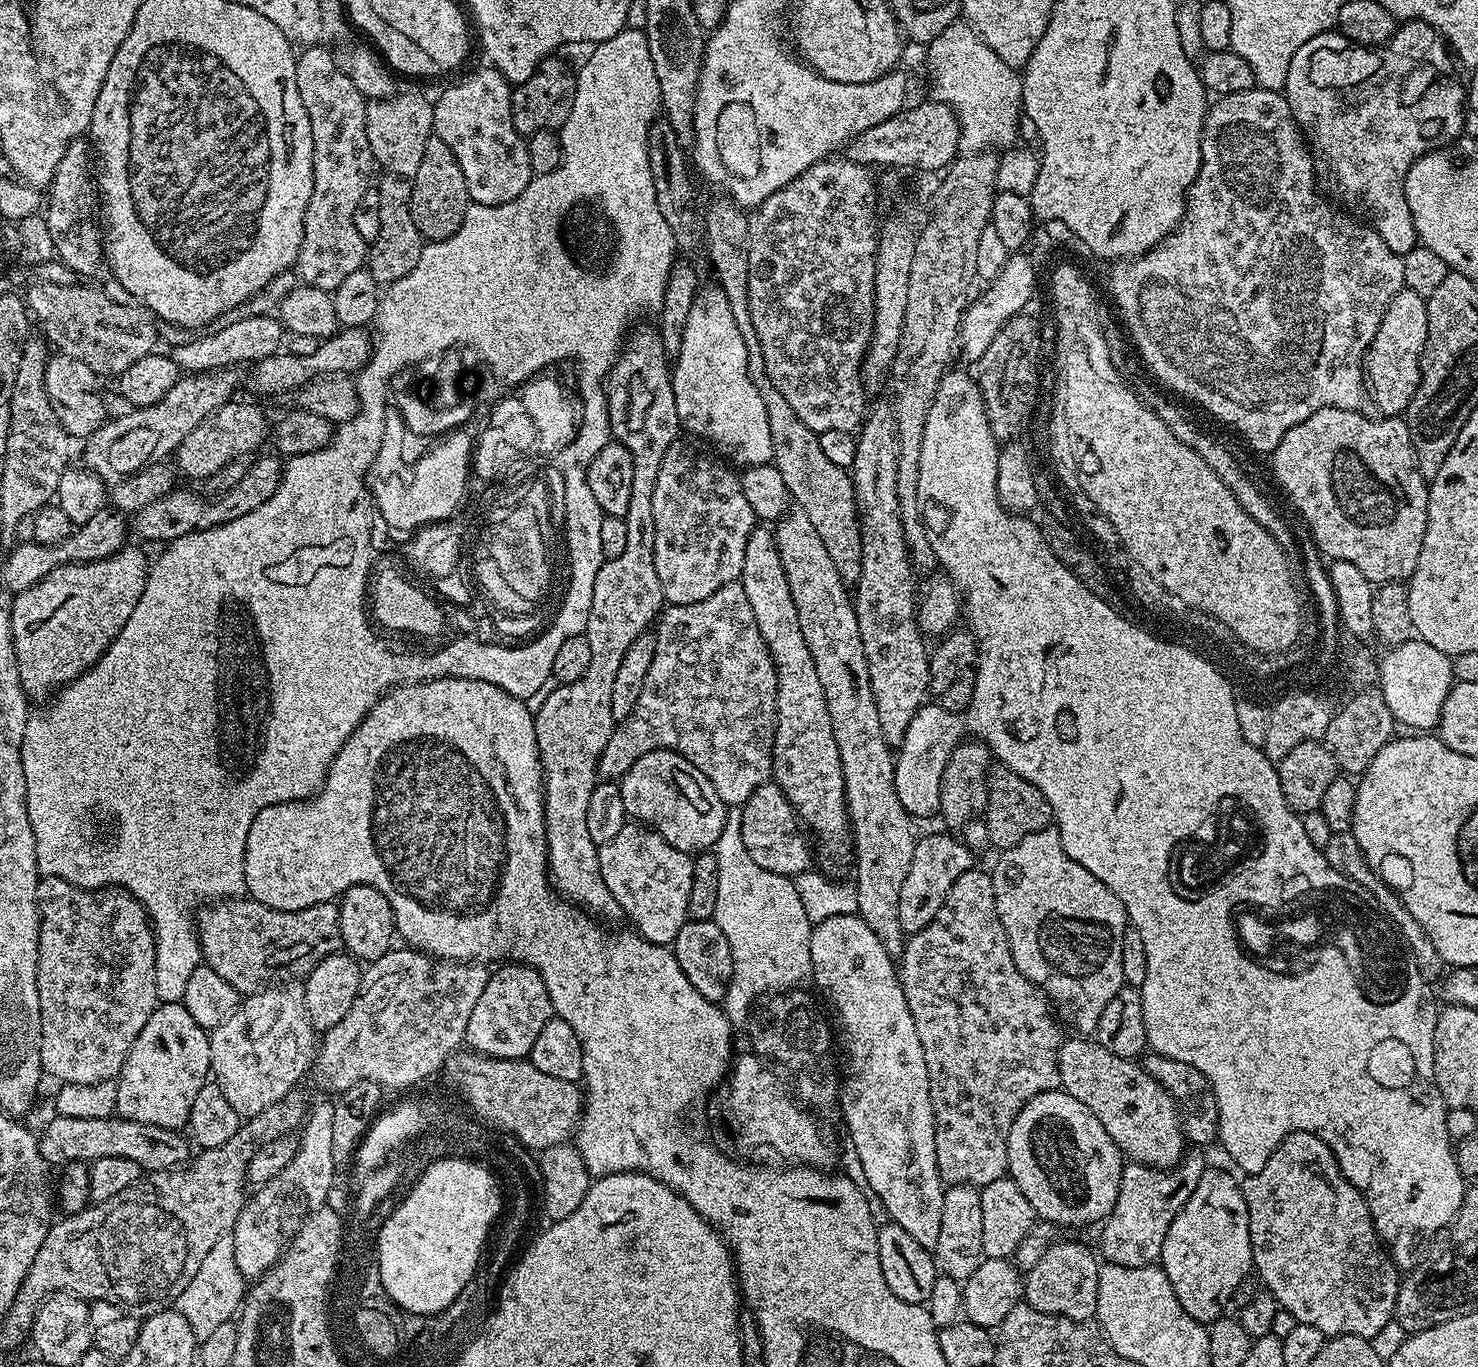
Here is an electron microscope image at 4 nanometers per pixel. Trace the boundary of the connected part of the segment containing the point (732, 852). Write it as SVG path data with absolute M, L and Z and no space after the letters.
M740 808L727 809L728 817L722 826L722 834L715 846L718 862L718 906L714 917L718 930L726 934L726 942L730 942L730 954L734 962L734 970L730 978L730 986L726 990L722 1007L724 1015L734 1026L744 1026L754 1005L769 994L784 994L795 989L812 974L810 962L810 934L813 924L806 918L806 910L798 899L795 879L782 874L770 874L770 870L762 870L746 854L746 845L742 842L742 822Z

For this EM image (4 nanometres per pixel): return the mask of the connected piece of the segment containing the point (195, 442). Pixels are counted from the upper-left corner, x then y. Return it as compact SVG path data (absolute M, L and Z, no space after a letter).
M236 403L218 406L218 410L198 422L198 426L194 426L194 430L190 430L186 438L182 438L174 453L174 464L181 477L189 476L196 482L202 482L207 476L214 474L214 470L222 470L226 462L251 457L263 449L260 447L264 440L266 444L270 436L270 417L256 404Z

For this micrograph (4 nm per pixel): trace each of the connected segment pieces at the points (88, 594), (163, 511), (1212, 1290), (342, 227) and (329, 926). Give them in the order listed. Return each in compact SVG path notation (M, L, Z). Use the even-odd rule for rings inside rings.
M125 546L110 558L85 564L57 563L38 582L12 597L12 630L14 632L14 654L18 656L18 674L29 697L51 697L61 686L78 679L83 672L118 638L126 618L134 614L142 590L146 590L150 560L136 548Z
M257 455L249 463L245 476L225 492L211 496L200 490L191 492L190 489L180 486L170 494L156 498L154 502L149 502L147 506L142 506L142 510L134 513L130 520L131 531L137 532L144 540L171 542L191 532L201 532L219 524L234 522L234 518L242 518L242 514L250 514L250 510L258 510L258 506L262 506L262 502L269 500L274 490L278 490L284 473L284 464L279 455L264 455Z
M1220 1168L1205 1170L1190 1202L1170 1222L1159 1263L1190 1318L1208 1326L1225 1315L1234 1290L1253 1271L1248 1207L1239 1179Z
M308 46L297 55L296 81L298 82L298 95L302 98L302 106L306 106L306 114L310 118L310 130L314 142L314 154L312 155L314 158L314 190L310 190L310 202L306 206L302 246L298 250L294 271L307 287L333 293L350 274L363 269L366 264L366 241L354 227L354 210L362 194L369 192L370 185L373 183L374 161L370 150L370 138L366 138L368 104L363 94L358 92L357 87L339 69L335 55L331 51L328 53L324 46Z
M251 898L217 900L211 906L199 909L194 920L194 927L196 939L200 941L200 955L203 963L212 968L214 974L218 974L218 978L226 978L226 982L230 982L230 986L234 986L241 994L251 993L257 985L264 982L259 980L266 979L271 972L276 972L279 968L289 968L292 972L307 974L314 965L322 962L322 958L341 951L342 948L338 907L332 902L306 906L302 910L274 910Z

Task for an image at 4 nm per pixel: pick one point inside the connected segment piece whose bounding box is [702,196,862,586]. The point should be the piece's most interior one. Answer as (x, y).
(824, 492)

